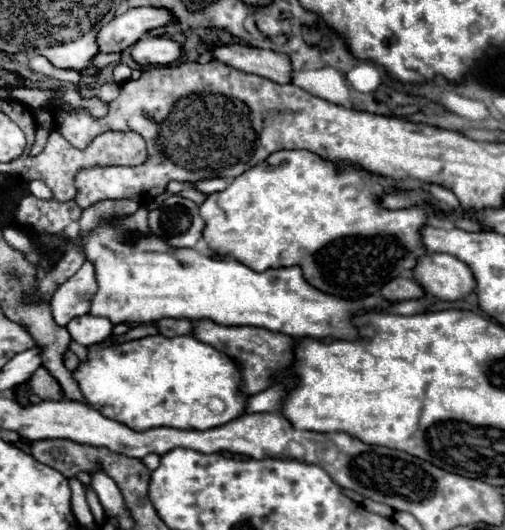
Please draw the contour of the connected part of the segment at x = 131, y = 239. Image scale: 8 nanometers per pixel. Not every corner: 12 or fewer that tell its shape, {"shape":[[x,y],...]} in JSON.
{"shape":[[148,209],[82,239],[90,315],[356,339],[300,267],[168,247]]}

